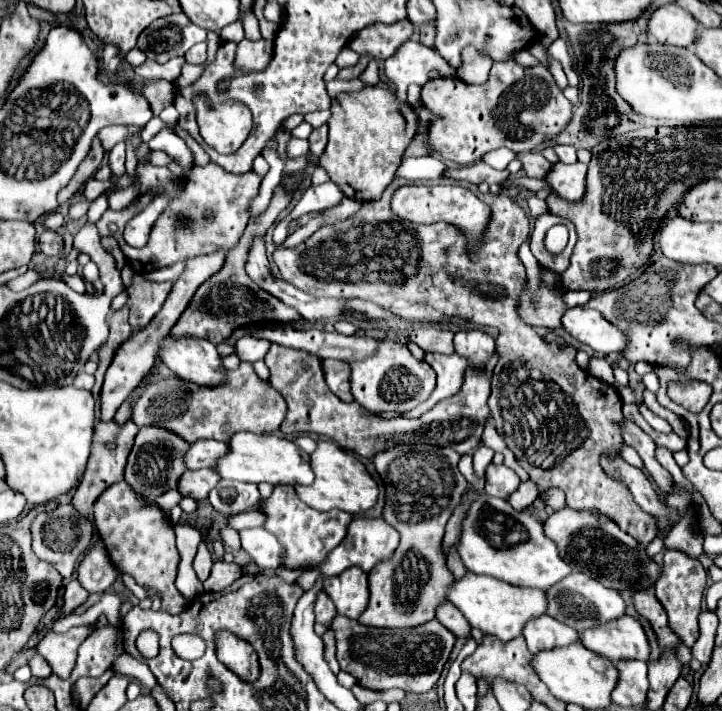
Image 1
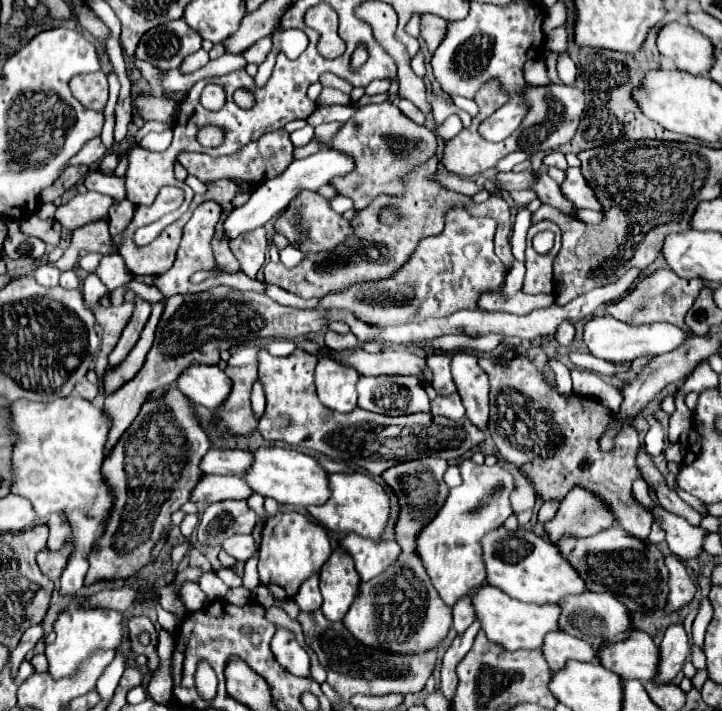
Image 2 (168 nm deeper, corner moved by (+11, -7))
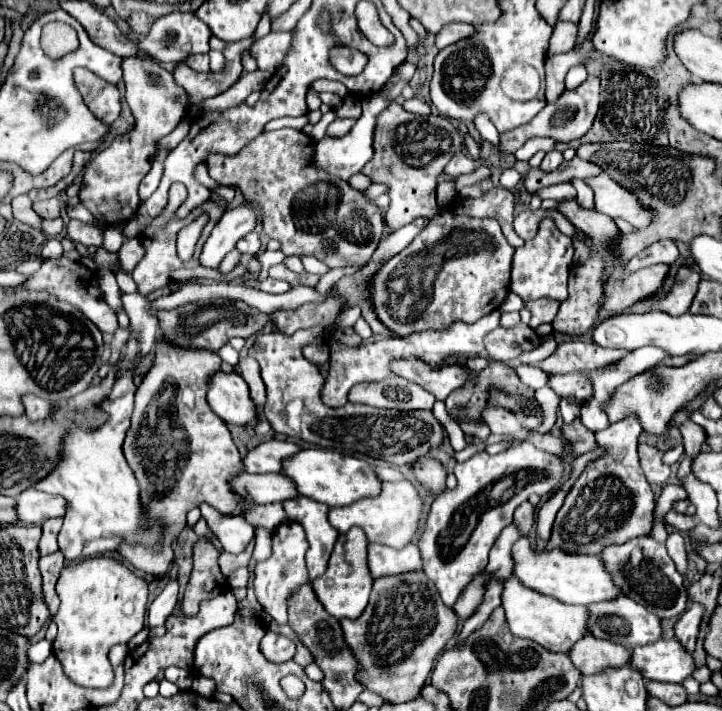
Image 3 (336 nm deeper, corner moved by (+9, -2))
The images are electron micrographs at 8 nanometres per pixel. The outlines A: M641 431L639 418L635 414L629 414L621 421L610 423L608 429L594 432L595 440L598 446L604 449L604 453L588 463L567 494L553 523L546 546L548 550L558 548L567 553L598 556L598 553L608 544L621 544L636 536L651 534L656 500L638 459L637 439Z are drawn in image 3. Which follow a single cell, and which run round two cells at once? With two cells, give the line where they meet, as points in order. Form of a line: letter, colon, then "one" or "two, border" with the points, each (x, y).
A: one

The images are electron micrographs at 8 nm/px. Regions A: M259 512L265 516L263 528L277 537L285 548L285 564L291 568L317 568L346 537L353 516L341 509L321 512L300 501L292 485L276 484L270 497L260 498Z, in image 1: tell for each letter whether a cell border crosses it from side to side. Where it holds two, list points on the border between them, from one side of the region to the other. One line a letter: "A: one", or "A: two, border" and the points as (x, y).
A: one

